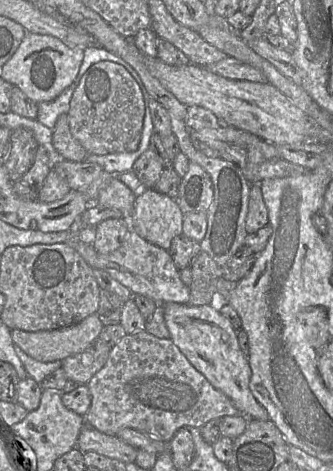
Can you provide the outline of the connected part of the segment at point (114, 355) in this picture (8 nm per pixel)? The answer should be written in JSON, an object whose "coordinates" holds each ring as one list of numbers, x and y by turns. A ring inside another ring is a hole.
{"coordinates":[[146,330,121,338,112,347,105,365,89,380,87,386,91,405,85,415,86,426,110,436,116,436,124,428,132,428,169,443,181,427,201,428,210,420,240,414,231,400,193,367,171,338,157,338]]}

